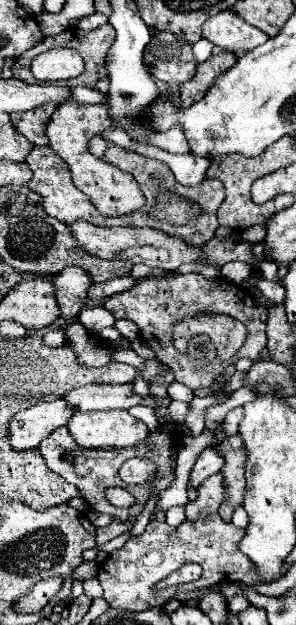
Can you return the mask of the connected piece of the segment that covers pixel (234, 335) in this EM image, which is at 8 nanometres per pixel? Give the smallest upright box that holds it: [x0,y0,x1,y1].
[174,314,248,361]

